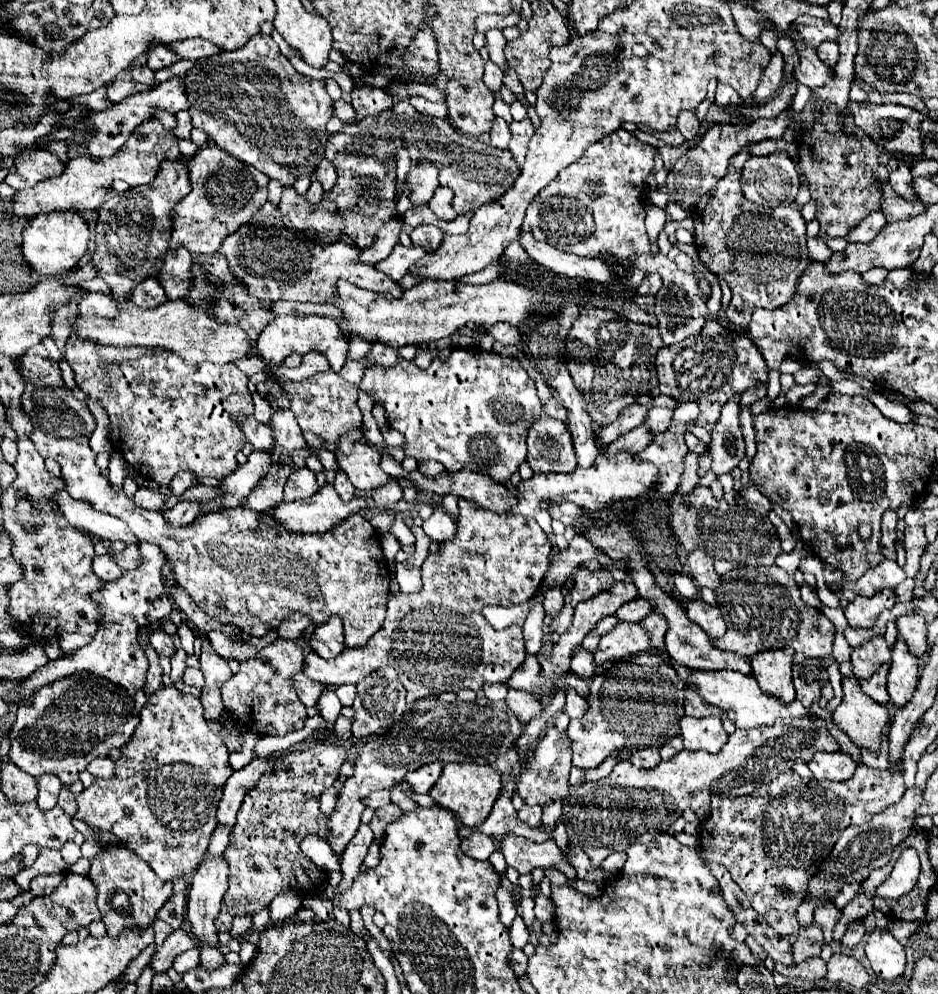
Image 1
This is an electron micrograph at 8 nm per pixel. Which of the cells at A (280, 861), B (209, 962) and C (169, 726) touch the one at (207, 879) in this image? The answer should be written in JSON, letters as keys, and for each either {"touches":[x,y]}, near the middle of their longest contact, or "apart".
{"A":{"touches":[224,894]},"B":{"touches":[209,948]},"C":{"touches":[195,869]}}

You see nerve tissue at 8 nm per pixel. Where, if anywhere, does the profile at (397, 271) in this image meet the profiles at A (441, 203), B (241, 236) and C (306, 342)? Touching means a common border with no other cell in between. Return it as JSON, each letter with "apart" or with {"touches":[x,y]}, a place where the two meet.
{"A":"apart","B":{"touches":[386,273]},"C":"apart"}

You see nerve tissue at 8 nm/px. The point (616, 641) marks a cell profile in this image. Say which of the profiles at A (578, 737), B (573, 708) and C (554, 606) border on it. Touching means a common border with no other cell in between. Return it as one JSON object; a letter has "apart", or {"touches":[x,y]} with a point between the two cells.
{"A":{"touches":[627,657]},"B":"apart","C":"apart"}

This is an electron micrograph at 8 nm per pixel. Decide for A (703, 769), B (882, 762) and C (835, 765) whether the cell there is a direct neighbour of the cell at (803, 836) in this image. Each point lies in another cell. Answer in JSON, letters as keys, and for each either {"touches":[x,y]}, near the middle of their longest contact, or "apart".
{"A":{"touches":[752,790]},"B":{"touches":[874,767]},"C":{"touches":[836,781]}}

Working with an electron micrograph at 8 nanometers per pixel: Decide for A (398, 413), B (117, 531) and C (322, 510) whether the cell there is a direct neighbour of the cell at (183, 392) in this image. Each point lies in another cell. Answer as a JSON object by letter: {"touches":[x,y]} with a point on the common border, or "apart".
{"A":"apart","B":"apart","C":"apart"}

